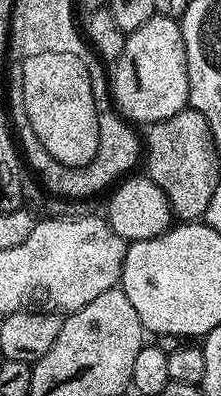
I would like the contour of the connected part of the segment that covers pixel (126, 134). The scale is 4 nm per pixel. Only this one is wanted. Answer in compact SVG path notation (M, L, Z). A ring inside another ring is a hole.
M89 55L85 58L87 72L93 77L93 84L97 85L97 118L99 119L99 147L95 151L95 159L83 167L67 167L59 163L59 159L54 159L47 155L47 147L43 143L37 145L37 141L25 141L19 147L23 154L23 161L26 166L33 168L35 176L41 180L41 185L49 193L54 193L57 197L66 197L69 201L81 201L84 197L93 197L96 193L112 190L118 182L126 175L132 174L133 169L142 160L143 141L132 124L122 117L115 108L111 100L111 81L107 76L107 69L96 56Z

